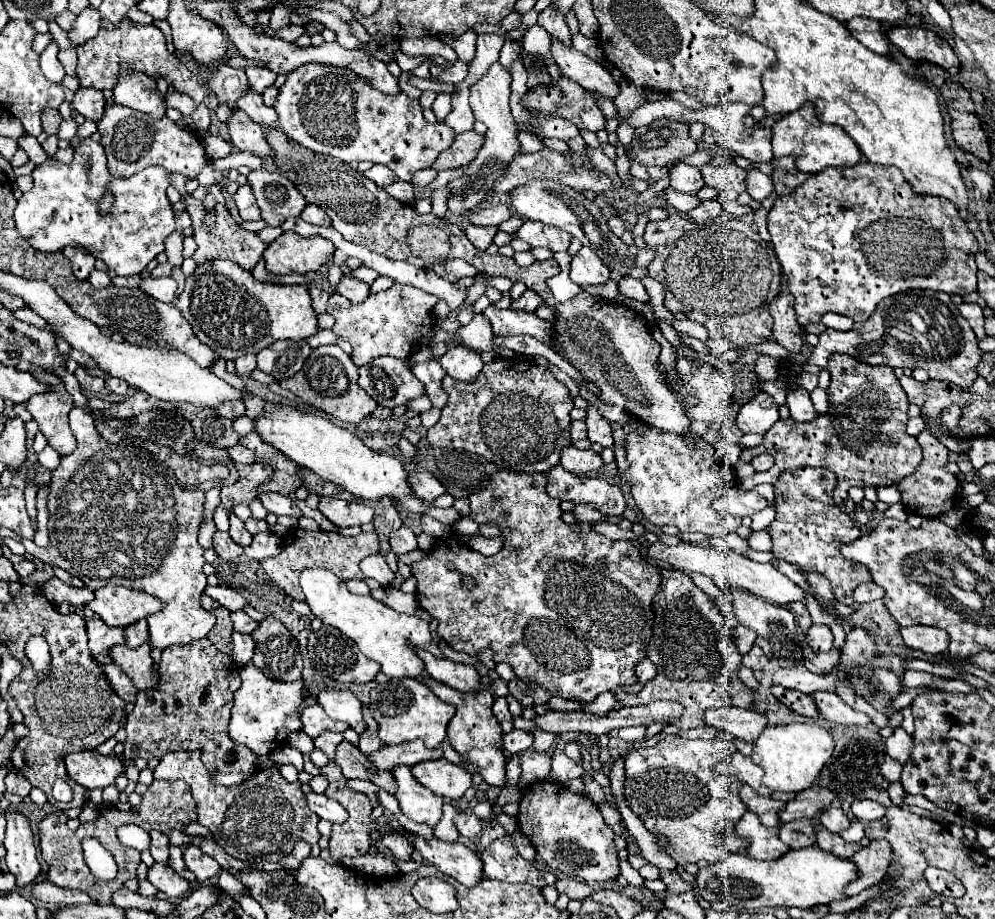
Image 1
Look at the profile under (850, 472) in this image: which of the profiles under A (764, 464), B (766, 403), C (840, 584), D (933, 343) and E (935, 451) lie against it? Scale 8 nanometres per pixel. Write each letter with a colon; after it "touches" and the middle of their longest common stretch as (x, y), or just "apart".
A: touches (769, 455)
B: touches (771, 426)
C: touches (834, 489)
D: touches (858, 359)
E: touches (919, 462)

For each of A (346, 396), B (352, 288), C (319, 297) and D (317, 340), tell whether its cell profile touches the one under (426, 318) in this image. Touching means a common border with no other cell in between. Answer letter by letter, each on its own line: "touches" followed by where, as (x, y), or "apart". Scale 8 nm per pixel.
A: touches (354, 362)
B: touches (352, 301)
C: touches (327, 302)
D: touches (334, 334)

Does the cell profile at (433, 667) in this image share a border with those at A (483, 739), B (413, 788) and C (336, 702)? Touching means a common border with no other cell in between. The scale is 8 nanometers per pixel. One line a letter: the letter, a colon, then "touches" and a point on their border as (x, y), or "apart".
A: touches (450, 687)
B: apart
C: apart

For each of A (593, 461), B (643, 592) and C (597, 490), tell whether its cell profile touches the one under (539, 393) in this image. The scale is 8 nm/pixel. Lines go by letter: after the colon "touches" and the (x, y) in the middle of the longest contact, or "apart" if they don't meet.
A: touches (561, 452)
B: touches (523, 472)
C: touches (553, 467)

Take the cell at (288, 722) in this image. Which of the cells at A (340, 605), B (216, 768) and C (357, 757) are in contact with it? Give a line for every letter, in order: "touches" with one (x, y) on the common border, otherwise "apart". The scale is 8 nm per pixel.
A: apart
B: touches (246, 746)
C: apart

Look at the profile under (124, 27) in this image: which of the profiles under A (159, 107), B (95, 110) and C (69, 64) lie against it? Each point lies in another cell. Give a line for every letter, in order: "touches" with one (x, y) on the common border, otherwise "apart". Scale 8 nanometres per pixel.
A: touches (133, 72)
B: touches (91, 87)
C: touches (76, 60)

